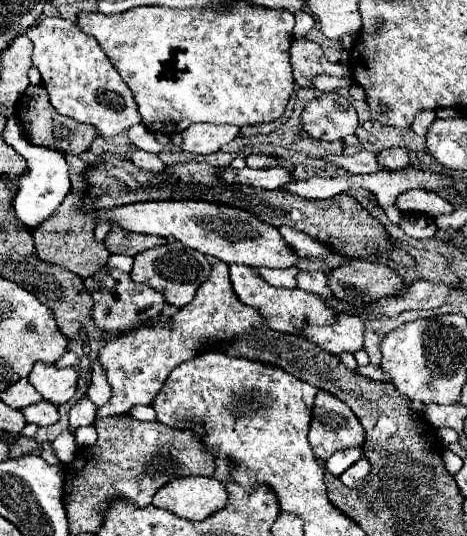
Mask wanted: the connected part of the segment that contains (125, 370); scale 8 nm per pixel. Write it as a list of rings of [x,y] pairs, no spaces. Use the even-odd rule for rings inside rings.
[[[218,262],[212,266],[212,274],[204,284],[200,284],[194,300],[180,308],[166,322],[138,326],[128,334],[108,340],[108,344],[98,352],[98,360],[106,372],[108,384],[112,386],[110,400],[98,410],[100,416],[124,414],[136,404],[150,404],[152,398],[160,392],[168,374],[186,360],[198,356],[198,352],[218,348],[220,344],[234,342],[244,334],[250,334],[256,328],[262,328],[266,322],[254,306],[240,302],[232,290],[228,276],[228,264]]]

